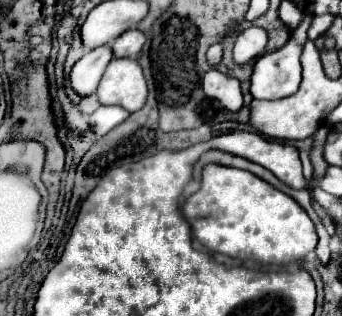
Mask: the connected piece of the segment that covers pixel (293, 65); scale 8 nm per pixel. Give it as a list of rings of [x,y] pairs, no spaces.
[[[303,16],[303,22],[293,30],[289,42],[269,54],[263,54],[255,66],[253,66],[253,76],[251,76],[251,96],[257,100],[279,100],[279,98],[287,98],[291,94],[297,92],[299,84],[301,84],[301,50],[303,44],[307,42],[307,30],[311,26],[313,16]]]

